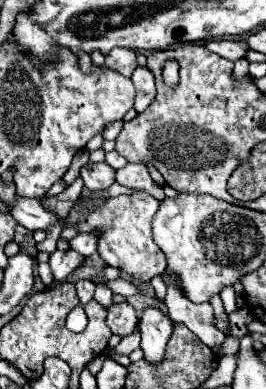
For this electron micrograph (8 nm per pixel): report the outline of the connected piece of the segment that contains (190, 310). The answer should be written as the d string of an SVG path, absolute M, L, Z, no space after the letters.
M166 271L162 275L168 293L166 293L166 307L168 307L168 317L172 321L184 323L192 333L196 333L196 337L200 337L200 341L204 341L214 353L218 353L218 345L226 339L226 335L220 329L214 329L212 325L212 305L210 303L192 303L184 289L180 289L180 281L176 281L176 273Z

